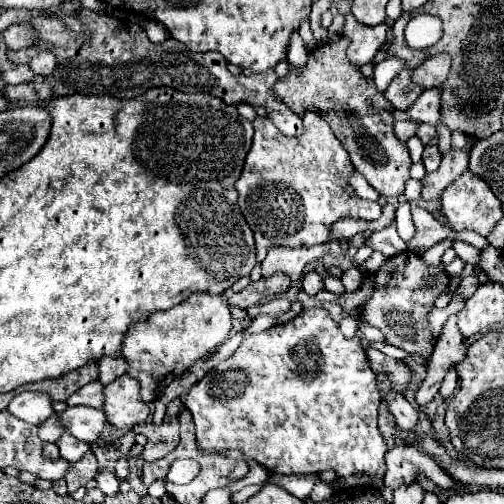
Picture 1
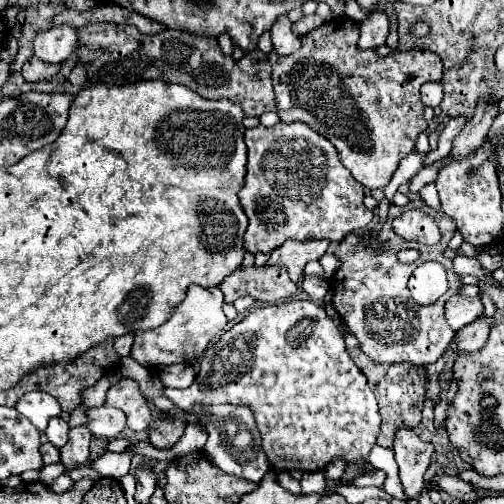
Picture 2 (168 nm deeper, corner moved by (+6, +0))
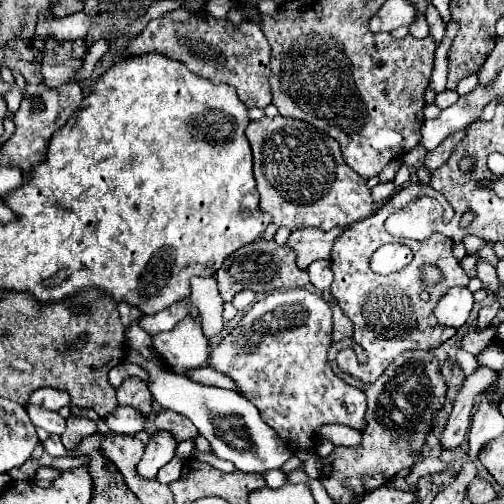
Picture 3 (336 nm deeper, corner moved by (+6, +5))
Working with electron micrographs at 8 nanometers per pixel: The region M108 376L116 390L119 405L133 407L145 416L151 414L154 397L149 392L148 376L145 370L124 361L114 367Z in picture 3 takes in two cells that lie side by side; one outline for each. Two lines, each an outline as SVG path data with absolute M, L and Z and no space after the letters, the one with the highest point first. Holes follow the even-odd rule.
M124 361L114 367L112 371L108 374L111 385L117 390L121 386L121 382L128 379L129 376L140 377L143 381L148 382L148 376L146 376L146 371L142 368L138 368L138 365L128 364Z
M129 376L121 382L121 386L116 390L119 405L133 407L140 410L145 416L152 412L153 395L149 392L148 382L140 377Z

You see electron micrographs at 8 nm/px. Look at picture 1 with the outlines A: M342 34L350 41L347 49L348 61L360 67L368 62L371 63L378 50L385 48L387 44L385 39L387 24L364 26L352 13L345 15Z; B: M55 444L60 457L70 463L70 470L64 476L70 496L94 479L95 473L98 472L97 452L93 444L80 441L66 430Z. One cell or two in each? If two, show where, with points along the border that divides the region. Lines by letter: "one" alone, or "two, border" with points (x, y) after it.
A: one
B: two, border (93, 448), (90, 448), (76, 461), (70, 463)

